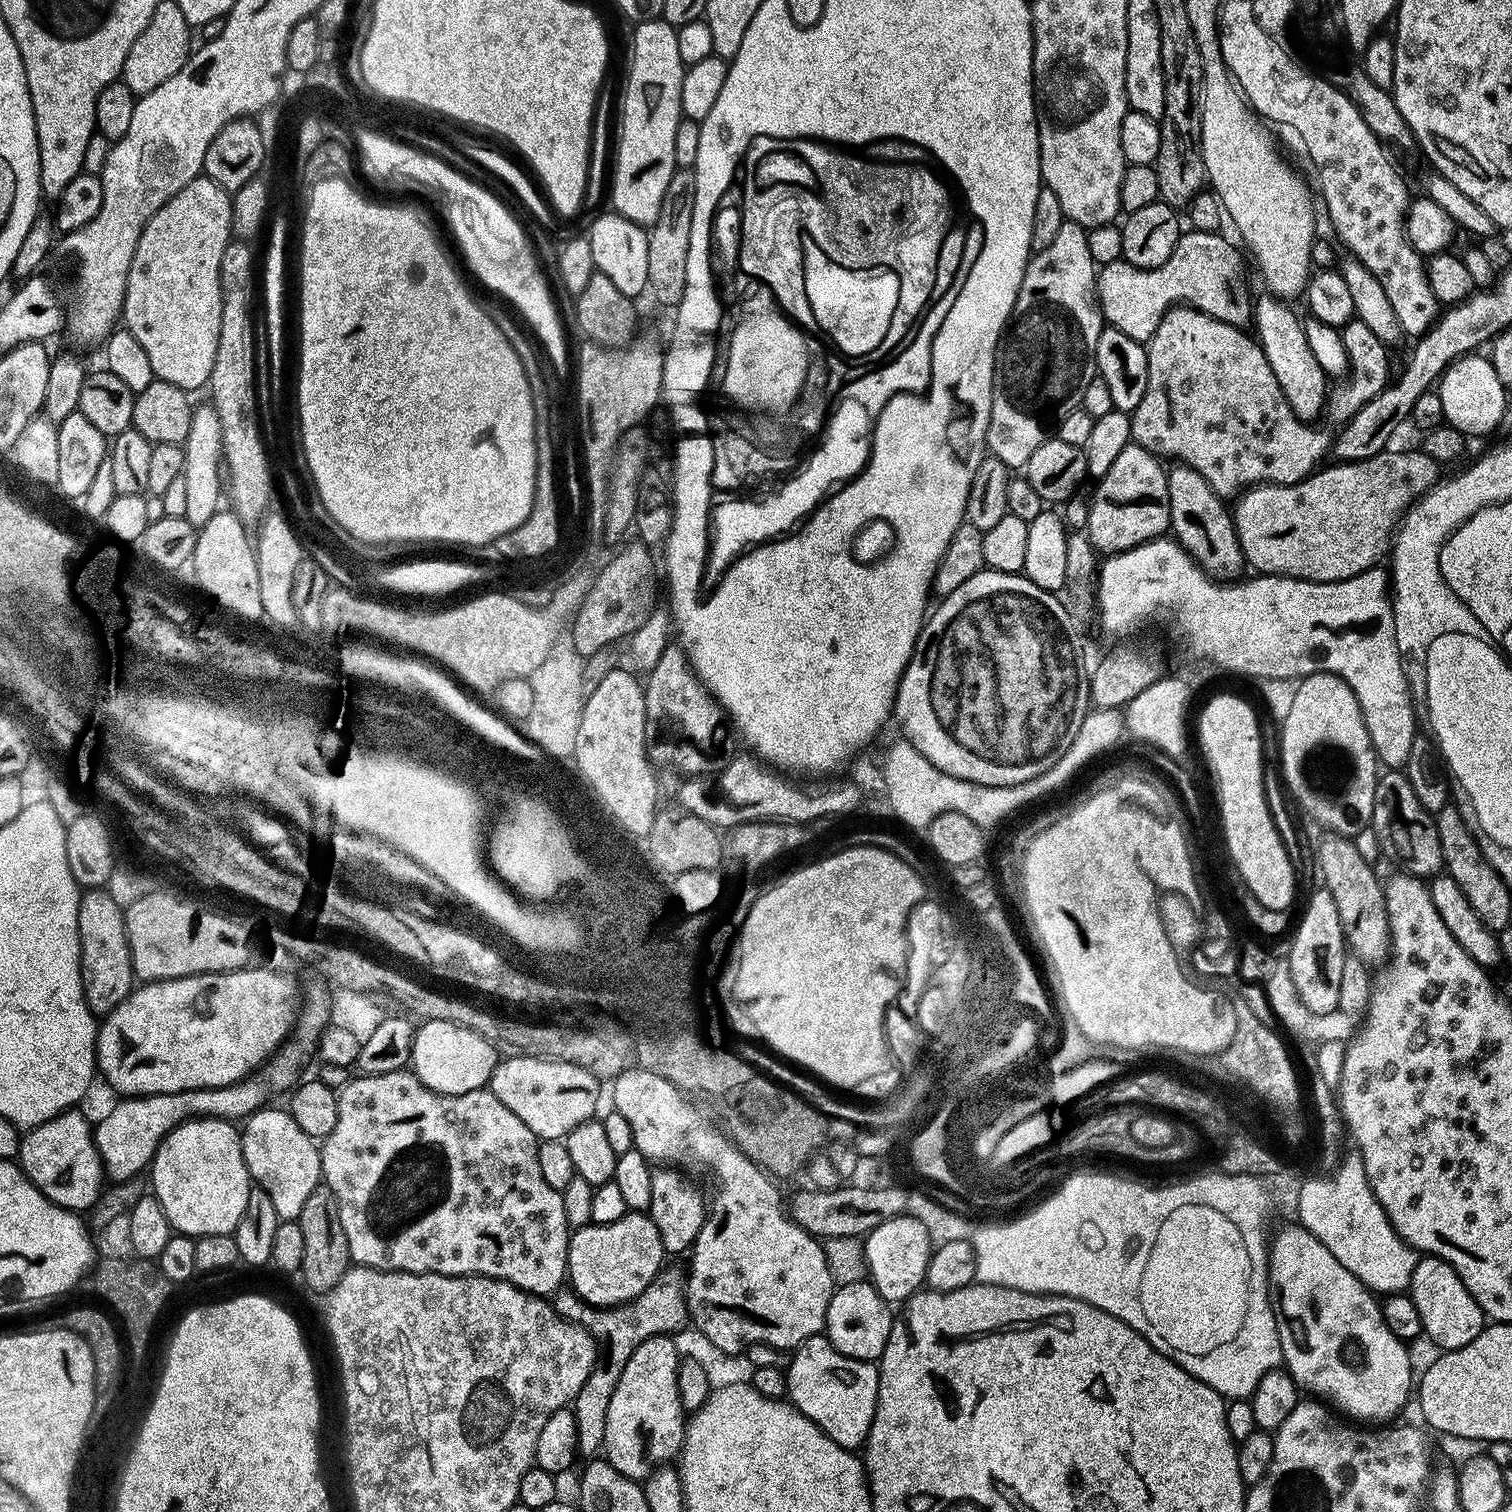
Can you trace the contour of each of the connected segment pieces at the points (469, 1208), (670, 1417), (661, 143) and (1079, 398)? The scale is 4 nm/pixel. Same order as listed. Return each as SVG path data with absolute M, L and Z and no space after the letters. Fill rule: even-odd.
M401 1070L398 1072L387 1072L386 1074L374 1074L373 1076L357 1075L355 1078L349 1079L348 1083L339 1089L336 1101L338 1102L338 1122L334 1122L334 1130L330 1130L330 1134L322 1142L322 1147L320 1148L320 1171L323 1183L328 1184L330 1190L334 1190L334 1198L338 1198L338 1214L342 1218L342 1230L346 1230L348 1254L353 1265L361 1268L381 1268L387 1272L437 1272L447 1276L485 1276L495 1280L505 1280L514 1286L518 1286L523 1292L530 1293L531 1296L542 1296L545 1298L551 1298L560 1291L568 1276L568 1242L570 1237L570 1229L566 1222L566 1206L562 1206L564 1194L554 1190L554 1186L549 1186L546 1178L542 1178L542 1169L538 1167L538 1146L540 1145L540 1140L534 1134L534 1130L530 1130L530 1126L526 1126L526 1122L522 1122L522 1118L518 1118L518 1114L514 1114L514 1110L506 1110L506 1106L502 1106L502 1102L498 1102L498 1098L491 1090L487 1087L482 1087L466 1094L447 1096L446 1094L438 1094L434 1090L430 1090L417 1078L415 1072Z
M671 1335L655 1336L630 1354L606 1410L603 1455L616 1471L637 1482L644 1481L656 1468L675 1461L684 1447L686 1413L678 1398L676 1374L682 1352L672 1340L675 1339Z
M663 18L645 20L635 25L636 33L632 36L632 65L628 68L628 81L624 84L624 105L620 108L620 145L616 148L616 169L612 172L612 204L611 207L620 215L630 218L630 222L641 226L650 226L658 218L658 210L662 210L662 194L666 194L666 186L670 186L670 178L675 174L674 134L678 131L678 122L682 118L682 78L686 65L678 58L678 34L673 25L667 24Z
M1065 220L1058 229L1058 234L1050 241L1050 246L1046 246L1046 250L1035 253L1029 259L1022 278L1022 286L1018 290L1018 298L1014 302L1014 310L1010 314L1008 325L1005 326L1004 333L1000 336L1000 341L996 347L996 361L992 363L992 401L990 402L990 426L986 430L986 442L988 443L988 452L997 456L1010 470L1023 469L1024 464L1030 462L1030 454L1034 454L1034 450L1038 450L1038 446L1042 446L1042 442L1053 439L1056 427L1060 425L1062 418L1066 418L1066 414L1070 414L1070 410L1083 405L1086 386L1090 386L1090 382L1097 379L1098 338L1106 327L1104 316L1100 312L1100 299L1096 293L1097 271L1096 259L1090 254L1088 229L1083 228L1081 224L1075 224L1073 220Z

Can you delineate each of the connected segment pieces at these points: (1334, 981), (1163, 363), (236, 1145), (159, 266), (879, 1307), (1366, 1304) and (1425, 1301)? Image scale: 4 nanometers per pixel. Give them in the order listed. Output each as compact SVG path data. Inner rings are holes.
M1324 886L1311 896L1286 954L1297 996L1314 1015L1338 1009L1342 961L1347 952L1338 907Z
M1173 306L1173 308L1170 309L1170 311L1168 311L1168 313L1162 318L1162 322L1158 322L1158 330L1154 330L1154 334L1150 339L1148 339L1146 347L1148 350L1148 381L1146 382L1146 394L1142 394L1142 402L1138 402L1138 406L1134 411L1132 411L1132 413L1130 413L1132 418L1132 440L1137 444L1141 444L1147 452L1155 454L1157 458L1165 458L1164 456L1176 456L1172 458L1175 458L1181 464L1188 464L1190 467L1193 467L1198 474L1202 474L1202 478L1209 483L1210 487L1212 487L1221 498L1229 498L1228 496L1232 496L1231 498L1239 497L1242 490L1257 484L1296 484L1299 480L1305 480L1307 476L1311 476L1317 465L1321 463L1319 460L1322 459L1324 455L1326 457L1329 455L1330 436L1327 436L1322 429L1316 428L1320 426L1313 426L1311 423L1300 420L1294 414L1294 410L1290 410L1290 406L1286 400L1286 394L1282 394L1282 386L1278 386L1278 378L1274 378L1274 370L1270 370L1270 362L1266 362L1266 354L1260 348L1260 341L1249 335L1245 329L1230 326L1218 318L1210 318L1206 313L1199 312L1196 308Z
M197 1116L194 1120L182 1122L170 1134L166 1134L164 1143L158 1146L150 1165L152 1172L151 1191L162 1206L166 1218L177 1233L193 1238L210 1234L233 1235L246 1210L246 1198L254 1181L248 1175L242 1150L242 1132L233 1121L219 1120L209 1116Z
M201 174L174 198L170 198L146 222L130 262L123 327L138 338L142 350L150 357L153 377L165 380L185 390L209 383L214 370L214 354L218 350L218 334L222 326L222 290L220 289L220 259L230 243L232 196L222 186Z
M863 1279L858 1282L839 1285L833 1291L830 1306L827 1307L824 1334L835 1346L835 1349L842 1354L846 1354L847 1357L853 1357L856 1360L877 1361L885 1350L892 1329L894 1314L891 1314L890 1308L891 1305L882 1299L871 1281Z
M1292 1222L1277 1232L1275 1229L1271 1237L1268 1245L1268 1294L1272 1298L1282 1364L1292 1375L1297 1388L1327 1402L1345 1417L1357 1416L1360 1422L1392 1422L1397 1419L1395 1416L1400 1407L1408 1400L1412 1376L1409 1345L1392 1333L1384 1321L1381 1301L1373 1291L1346 1270L1334 1254L1299 1223Z
M1424 1254L1417 1259L1410 1295L1414 1306L1418 1306L1418 1318L1422 1318L1423 1335L1429 1336L1437 1344L1437 1349L1451 1350L1466 1346L1474 1342L1474 1338L1478 1338L1478 1334L1486 1327L1484 1311L1478 1306L1470 1290L1466 1290L1460 1275L1437 1256Z

